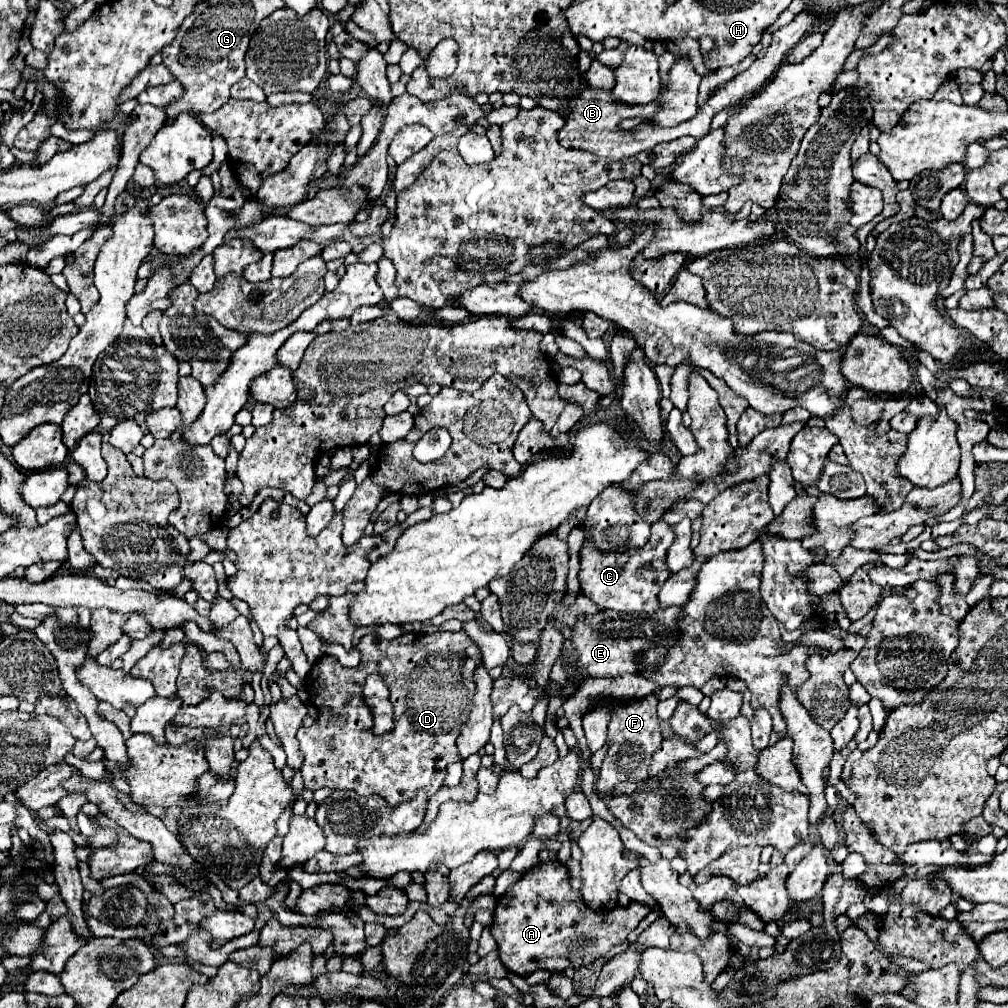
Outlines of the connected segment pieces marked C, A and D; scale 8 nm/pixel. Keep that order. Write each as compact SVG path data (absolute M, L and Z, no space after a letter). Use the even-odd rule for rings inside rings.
M659 520L651 526L651 532L657 532L657 544L647 542L641 550L621 554L611 552L609 556L601 556L601 552L593 552L593 548L579 552L579 580L581 588L585 588L585 596L591 598L597 606L613 608L617 612L655 612L659 608L657 594L671 574L665 558L669 546L673 544L673 528Z
M549 860L527 870L521 880L509 886L499 898L493 912L491 934L497 942L497 952L507 970L519 976L529 976L537 968L565 970L589 966L595 958L607 954L613 946L627 940L627 934L649 914L649 908L631 902L631 906L615 906L609 914L597 914L575 898L569 886L569 870L559 860Z
M375 632L367 634L361 638L359 642L359 652L361 652L361 662L357 668L343 668L339 664L339 660L335 656L321 656L317 664L313 664L309 676L305 676L305 690L309 694L309 700L311 704L319 710L319 720L311 726L311 728L299 728L297 730L297 740L301 744L301 752L305 754L305 764L301 768L301 776L303 776L303 782L305 782L305 788L315 792L319 788L333 788L333 790L355 790L359 796L371 796L371 794L379 794L381 798L387 800L389 806L397 806L405 800L411 800L417 792L417 788L425 790L427 796L433 796L433 792L437 792L437 788L441 788L443 784L443 778L445 778L445 768L447 764L451 762L459 762L457 758L457 746L455 746L455 740L457 740L457 732L461 730L461 724L465 724L467 716L469 716L469 704L473 704L473 668L477 668L477 656L481 656L479 648L471 642L471 638L465 634L465 632L433 632L433 634L415 634L415 632L409 632L409 634L401 634L399 638L395 640L383 640L379 638ZM373 672L381 672L381 676L385 676L385 682L389 684L389 690L391 690L391 700L395 704L395 720L397 720L397 726L393 732L387 732L385 736L373 736L373 718L369 716L369 708L365 708L365 702L361 700L361 688L365 684L365 678Z

